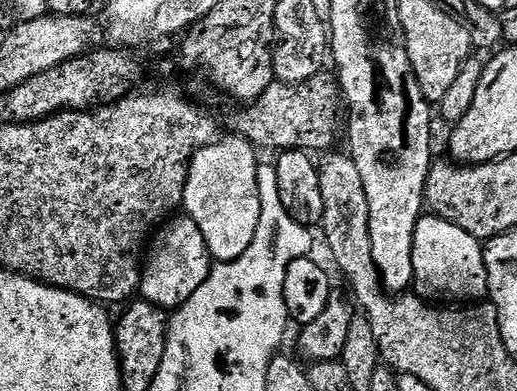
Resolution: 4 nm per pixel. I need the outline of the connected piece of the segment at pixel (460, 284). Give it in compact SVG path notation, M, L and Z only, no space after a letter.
M433 213L423 214L416 225L412 241L412 269L414 270L413 294L423 301L453 301L458 305L473 305L485 300L490 294L483 244L476 237L472 237L472 233L464 233L460 225L452 225Z

